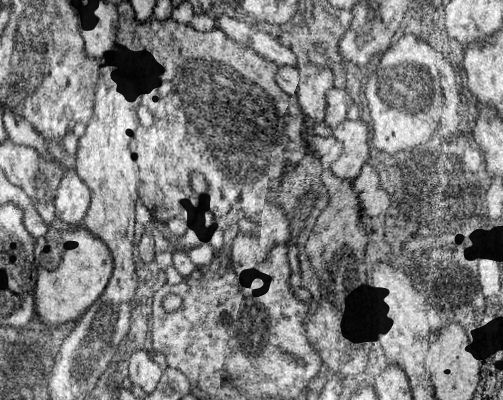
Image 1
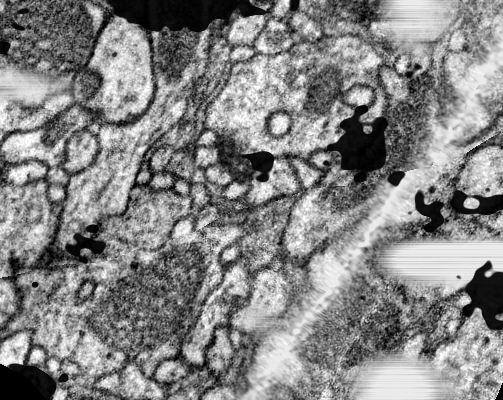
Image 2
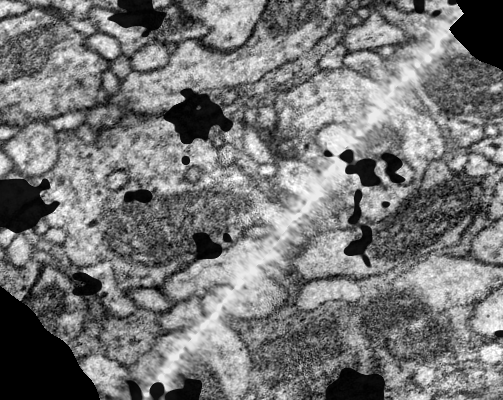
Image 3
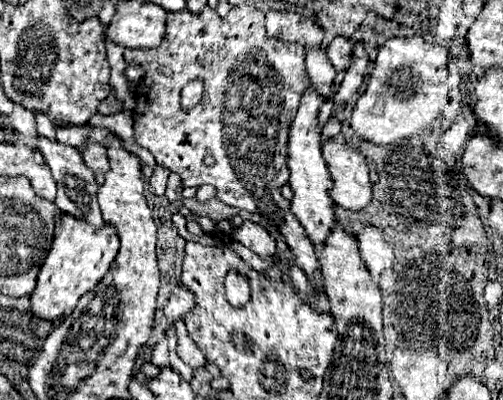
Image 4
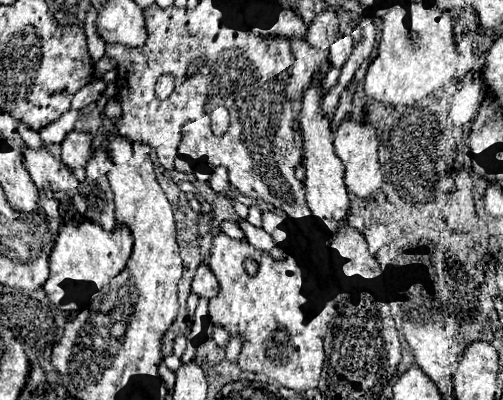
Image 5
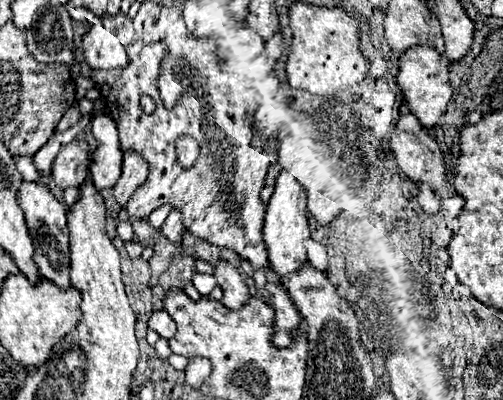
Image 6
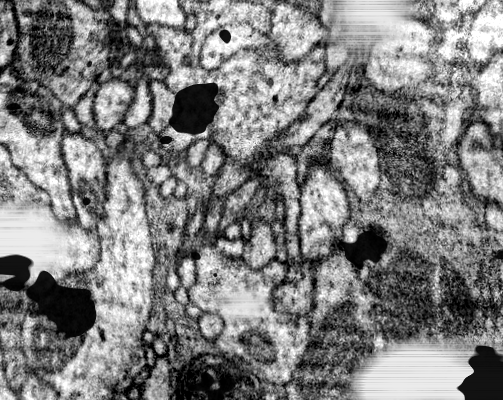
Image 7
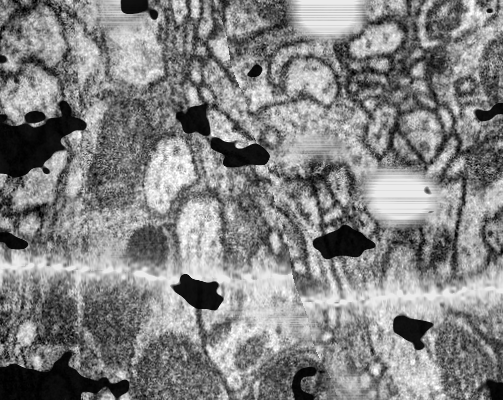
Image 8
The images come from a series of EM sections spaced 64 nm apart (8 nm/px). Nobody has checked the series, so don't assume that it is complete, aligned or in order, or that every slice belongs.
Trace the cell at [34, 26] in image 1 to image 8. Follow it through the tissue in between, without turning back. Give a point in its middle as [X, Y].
[501, 57]

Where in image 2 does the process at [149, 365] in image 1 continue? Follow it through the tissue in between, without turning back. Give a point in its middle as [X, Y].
[245, 29]

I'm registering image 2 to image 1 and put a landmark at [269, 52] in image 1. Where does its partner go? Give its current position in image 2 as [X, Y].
[135, 391]

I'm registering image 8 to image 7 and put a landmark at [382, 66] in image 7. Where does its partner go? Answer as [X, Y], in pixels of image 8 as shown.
[147, 68]

